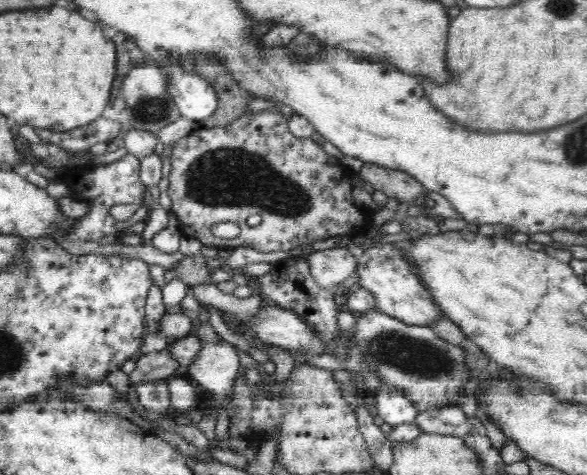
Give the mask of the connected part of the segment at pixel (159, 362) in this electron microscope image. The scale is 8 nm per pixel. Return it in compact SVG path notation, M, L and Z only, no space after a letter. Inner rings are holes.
M168 349L147 355L139 354L135 362L136 367L128 375L133 385L174 377L177 373L182 372L177 361L172 360Z

